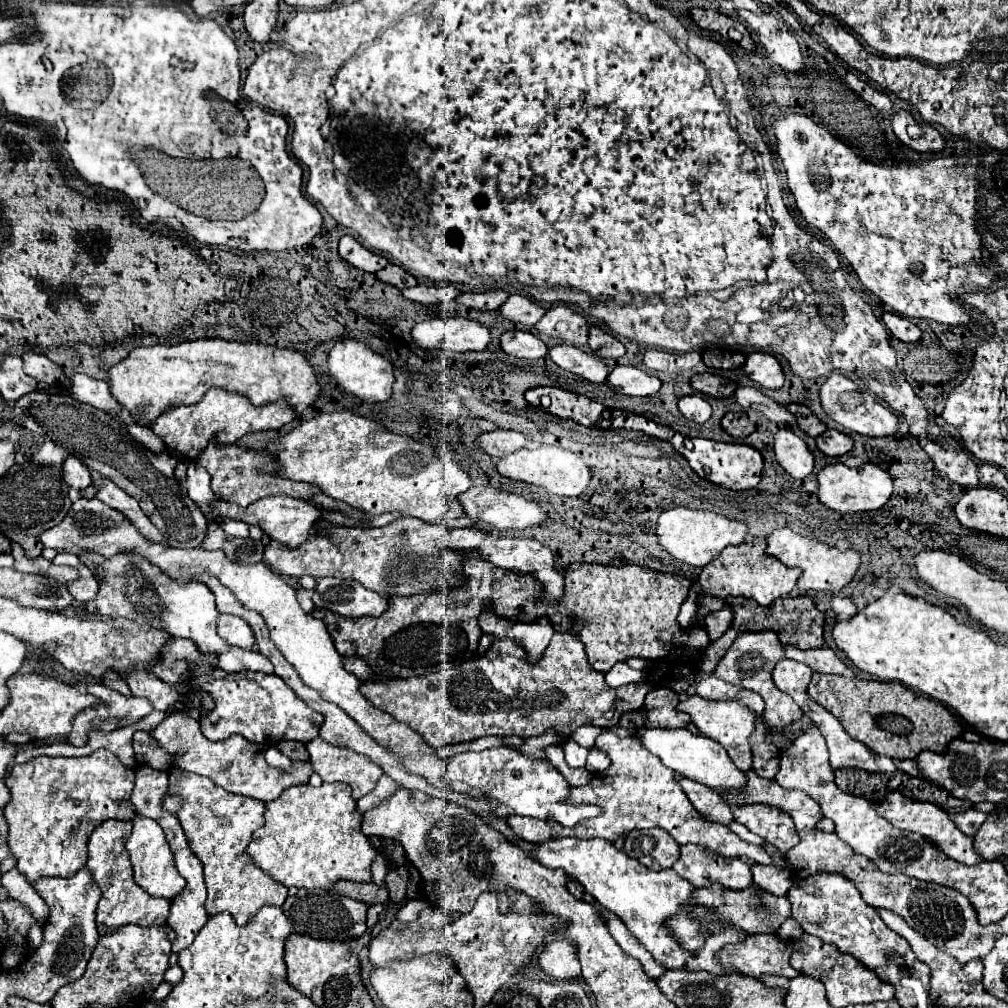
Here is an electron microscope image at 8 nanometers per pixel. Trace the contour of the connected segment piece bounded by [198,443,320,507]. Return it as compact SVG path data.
M210 443L198 457L202 467L210 473L212 477L212 491L216 497L238 503L242 507L250 505L256 499L270 497L270 495L290 495L296 499L310 499L316 495L320 489L314 489L314 485L298 483L298 481L288 481L282 477L274 477L272 469L276 467L274 459L264 453L264 451L248 451L238 445L218 445Z

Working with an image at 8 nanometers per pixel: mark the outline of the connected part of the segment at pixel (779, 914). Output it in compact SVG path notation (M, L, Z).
M710 885L710 887L702 887L696 889L696 901L702 905L712 905L718 909L718 917L722 917L724 923L734 923L740 929L746 929L750 935L754 933L774 933L780 923L790 917L790 901L786 901L786 897L774 897L770 893L766 893L764 889L760 889L758 885L750 885L750 889L744 891L732 891L732 889L724 889L722 885Z

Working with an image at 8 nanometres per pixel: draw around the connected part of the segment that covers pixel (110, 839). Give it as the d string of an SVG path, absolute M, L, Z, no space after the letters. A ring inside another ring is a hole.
M106 821L100 827L96 827L88 841L88 861L86 869L92 875L92 881L100 887L102 897L96 907L96 927L100 935L108 935L112 931L118 931L124 925L140 925L140 927L152 927L152 925L164 925L170 903L166 899L150 897L146 891L142 891L132 877L132 865L124 847L126 833L130 833L130 821Z

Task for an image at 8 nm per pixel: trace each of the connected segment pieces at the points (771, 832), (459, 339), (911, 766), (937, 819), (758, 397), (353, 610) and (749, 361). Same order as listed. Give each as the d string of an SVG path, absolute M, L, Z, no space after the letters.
M754 803L734 809L734 819L748 827L752 833L764 837L768 843L772 843L776 849L786 853L794 845L798 845L798 835L794 831L792 817L772 805Z
M464 317L422 321L412 327L410 335L420 349L450 349L454 353L482 351L492 341L486 325Z
M894 759L894 765L896 765L898 771L904 771L904 773L910 773L910 775L916 775L916 777L922 777L922 773L918 769L918 763L914 759L908 759L908 761Z
M890 793L886 797L874 797L876 799L876 811L888 819L894 827L904 829L904 831L914 831L920 835L930 837L948 857L964 863L964 865L974 865L978 861L982 861L976 853L974 853L974 839L966 837L956 825L954 821L950 821L948 813L944 809L940 809L934 803L924 803L924 801L910 801L908 797L902 797L900 793Z
M738 387L734 397L736 397L736 403L740 405L740 409L746 413L764 415L766 419L776 421L776 423L788 423L794 419L786 407L778 405L774 399L766 397L762 391L758 391L754 387Z
M322 577L316 583L312 601L318 609L330 609L344 617L364 617L382 615L388 607L388 599L362 587L354 579Z
M750 353L744 363L744 373L766 389L780 389L784 385L782 367L770 353Z

